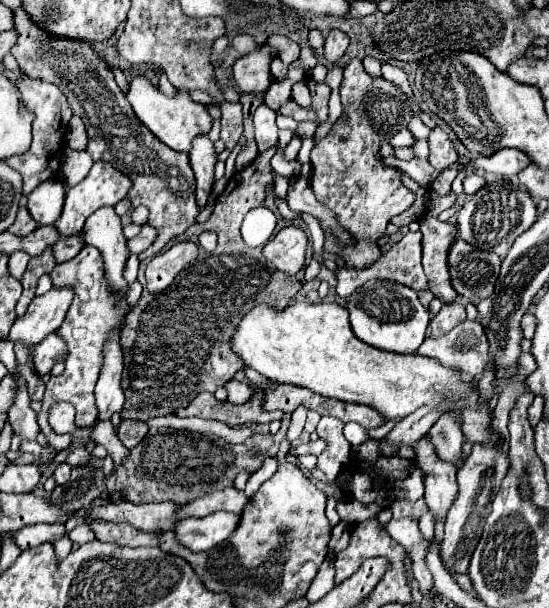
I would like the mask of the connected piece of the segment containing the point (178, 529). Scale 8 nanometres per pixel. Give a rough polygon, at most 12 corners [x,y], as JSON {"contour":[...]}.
{"contour":[[213,512],[179,520],[183,546],[203,552],[227,540],[237,514]]}

